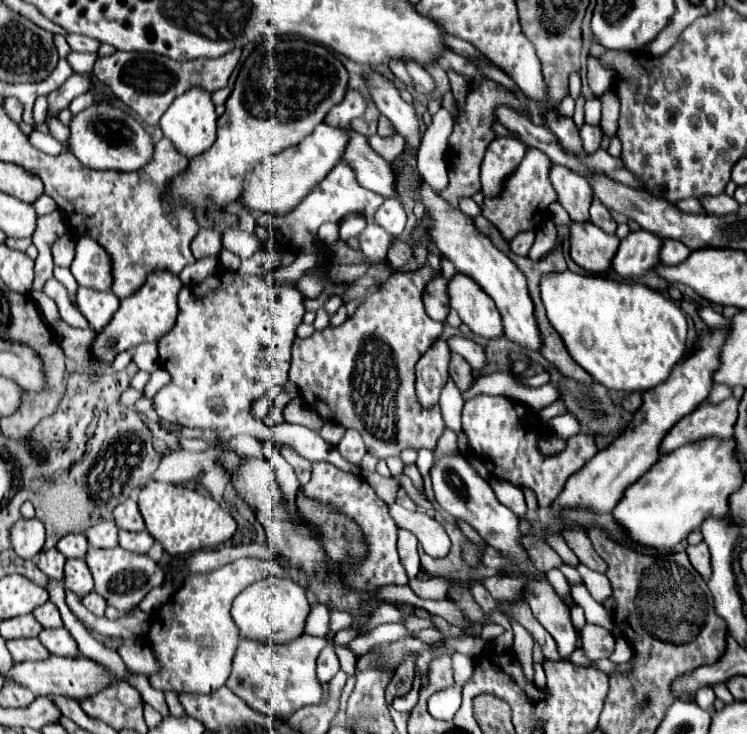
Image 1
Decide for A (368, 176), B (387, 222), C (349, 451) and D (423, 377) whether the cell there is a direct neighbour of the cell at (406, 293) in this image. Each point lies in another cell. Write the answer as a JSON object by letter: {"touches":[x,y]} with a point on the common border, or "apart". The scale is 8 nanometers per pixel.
{"A":"apart","B":"apart","C":{"touches":[360,435]},"D":{"touches":[415,377]}}

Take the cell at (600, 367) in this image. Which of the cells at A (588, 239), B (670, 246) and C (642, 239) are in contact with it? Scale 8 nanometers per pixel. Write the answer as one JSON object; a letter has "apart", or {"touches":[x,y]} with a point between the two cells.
{"A":{"touches":[599,274]},"B":"apart","C":{"touches":[625,279]}}

